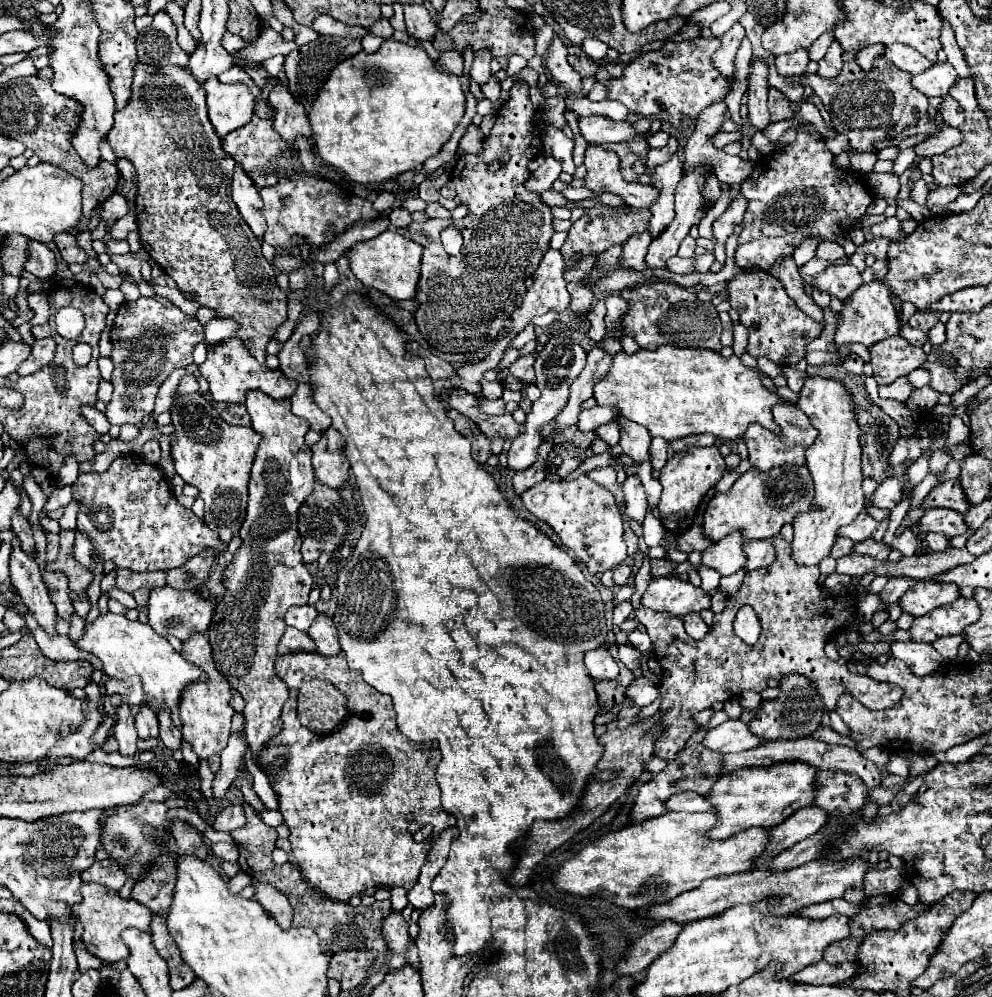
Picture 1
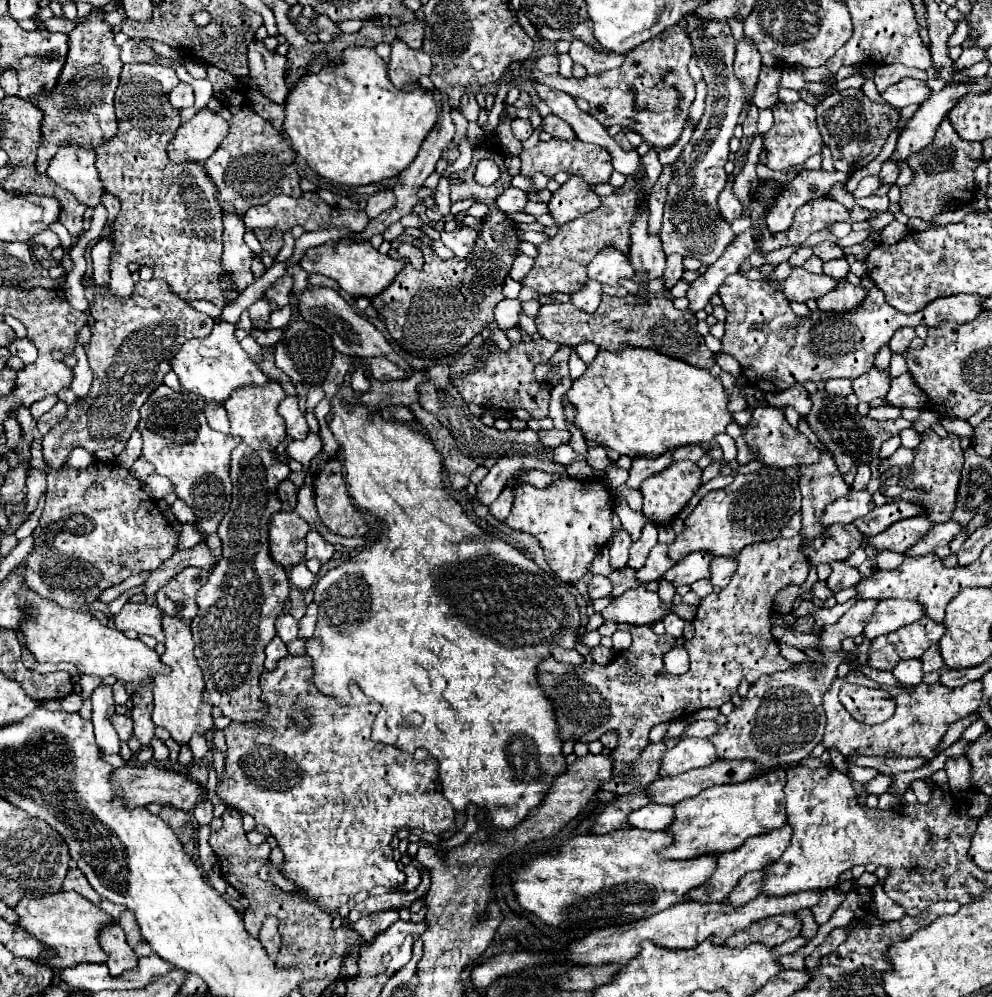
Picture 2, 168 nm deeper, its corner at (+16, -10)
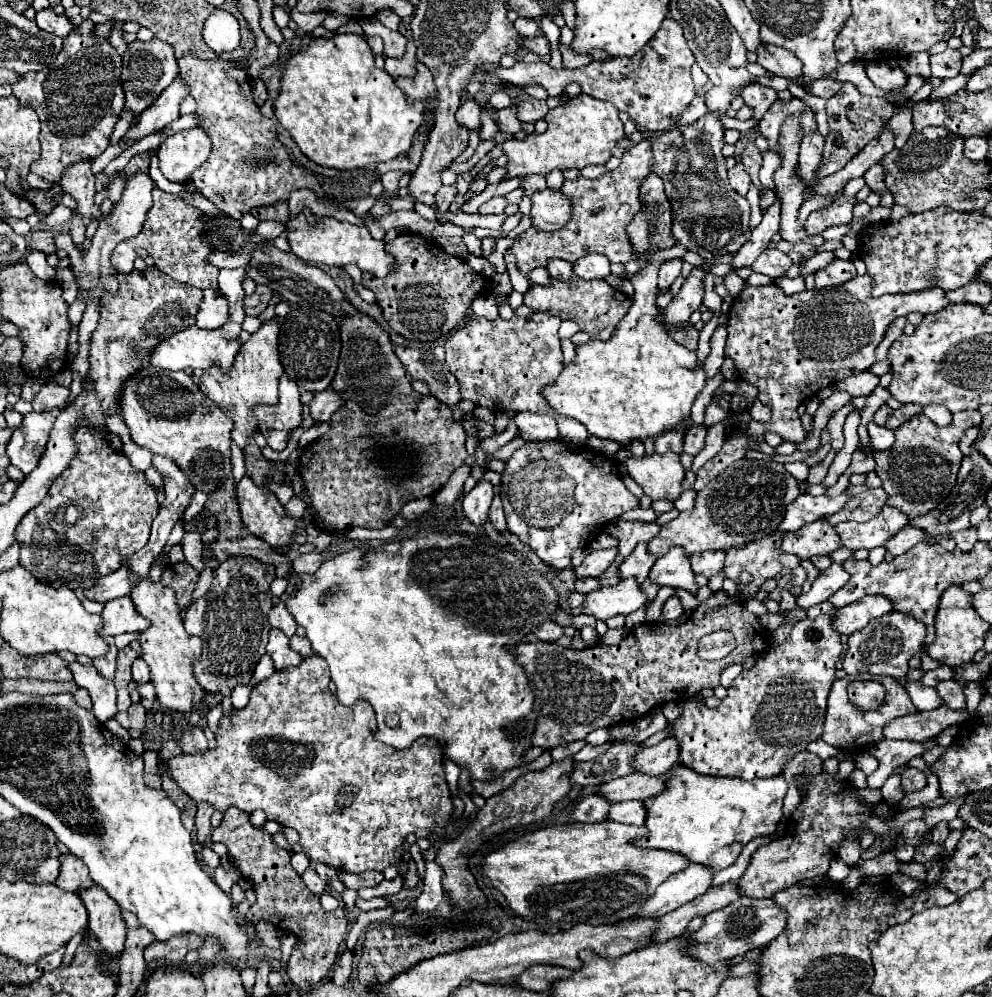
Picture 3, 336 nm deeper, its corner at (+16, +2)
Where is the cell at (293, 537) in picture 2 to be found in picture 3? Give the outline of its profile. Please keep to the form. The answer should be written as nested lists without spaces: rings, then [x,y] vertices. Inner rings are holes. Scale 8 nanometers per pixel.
[[[244,476],[236,486],[236,500],[240,518],[254,536],[276,548],[288,546],[294,540],[300,520],[288,518],[284,506],[270,490],[256,486]]]

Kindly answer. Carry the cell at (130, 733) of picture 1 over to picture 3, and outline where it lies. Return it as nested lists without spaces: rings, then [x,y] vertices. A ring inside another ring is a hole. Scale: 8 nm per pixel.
[[[108,636],[108,638],[104,638],[104,640],[108,640],[108,654],[104,654],[104,656],[100,656],[100,658],[94,658],[92,660],[92,664],[94,664],[94,668],[104,676],[104,678],[114,678],[114,668],[116,668],[116,644],[114,644],[114,638],[112,636]]]

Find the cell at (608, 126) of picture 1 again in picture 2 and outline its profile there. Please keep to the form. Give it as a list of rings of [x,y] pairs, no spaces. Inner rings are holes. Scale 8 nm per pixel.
[[[548,114],[544,118],[544,130],[550,132],[554,138],[562,138],[562,140],[578,140],[576,134],[572,132],[572,128],[568,124],[564,124],[564,120],[560,120],[558,116]]]

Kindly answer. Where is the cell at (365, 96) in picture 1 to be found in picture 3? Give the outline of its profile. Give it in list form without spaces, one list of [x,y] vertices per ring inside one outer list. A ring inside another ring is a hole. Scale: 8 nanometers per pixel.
[[[336,34],[334,38],[314,38],[306,50],[292,54],[284,62],[280,92],[274,100],[276,120],[290,132],[304,156],[312,162],[338,168],[368,168],[384,160],[392,160],[412,146],[414,134],[422,124],[424,106],[420,102],[408,104],[404,92],[394,84],[386,70],[374,66],[374,54],[366,38],[356,34]]]

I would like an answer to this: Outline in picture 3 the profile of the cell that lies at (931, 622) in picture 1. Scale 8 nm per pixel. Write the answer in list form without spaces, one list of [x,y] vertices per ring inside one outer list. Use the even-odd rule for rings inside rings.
[[[888,612],[876,620],[870,620],[860,632],[854,632],[848,638],[848,650],[842,662],[842,668],[846,674],[880,674],[880,676],[892,676],[896,680],[902,680],[908,674],[908,660],[922,650],[926,636],[926,626],[902,612]]]

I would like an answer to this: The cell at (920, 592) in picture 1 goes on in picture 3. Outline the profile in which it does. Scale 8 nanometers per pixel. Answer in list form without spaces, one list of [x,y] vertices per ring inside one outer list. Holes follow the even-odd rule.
[[[864,596],[862,600],[846,604],[842,610],[838,610],[832,618],[832,628],[836,628],[836,632],[842,632],[842,636],[850,636],[856,630],[864,628],[872,618],[878,618],[892,610],[892,602],[888,602],[884,596]]]

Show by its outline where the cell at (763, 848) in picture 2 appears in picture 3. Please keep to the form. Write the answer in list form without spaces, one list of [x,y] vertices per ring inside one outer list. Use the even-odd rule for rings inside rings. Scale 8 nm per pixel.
[[[690,864],[686,870],[672,874],[656,892],[644,902],[644,908],[634,918],[660,918],[682,904],[694,900],[696,896],[702,896],[712,882],[712,870]]]

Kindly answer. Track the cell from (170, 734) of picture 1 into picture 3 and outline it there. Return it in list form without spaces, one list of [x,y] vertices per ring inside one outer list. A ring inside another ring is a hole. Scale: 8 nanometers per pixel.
[[[138,658],[136,662],[132,662],[132,678],[140,684],[148,682],[150,680],[150,670],[148,670],[148,664],[144,664],[142,658]]]

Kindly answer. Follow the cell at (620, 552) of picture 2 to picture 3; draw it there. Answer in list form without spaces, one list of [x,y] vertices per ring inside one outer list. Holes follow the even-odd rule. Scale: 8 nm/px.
[[[608,548],[608,550],[592,550],[586,560],[582,562],[580,568],[574,570],[574,578],[598,578],[610,562],[618,556],[618,548]]]

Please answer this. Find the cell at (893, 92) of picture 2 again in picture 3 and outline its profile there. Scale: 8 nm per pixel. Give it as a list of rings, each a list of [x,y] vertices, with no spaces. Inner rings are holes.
[[[866,62],[866,74],[884,92],[898,90],[908,80],[902,68],[890,68],[886,62]]]

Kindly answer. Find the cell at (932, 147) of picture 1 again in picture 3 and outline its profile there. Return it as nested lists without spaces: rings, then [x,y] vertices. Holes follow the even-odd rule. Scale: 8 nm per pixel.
[[[880,164],[872,166],[866,174],[864,174],[864,180],[866,180],[866,186],[872,190],[872,192],[878,192],[882,194],[886,190],[884,186],[884,168]]]

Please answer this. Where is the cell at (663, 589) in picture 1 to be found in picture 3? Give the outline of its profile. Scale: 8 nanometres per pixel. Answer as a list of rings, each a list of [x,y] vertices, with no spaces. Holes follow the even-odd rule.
[[[632,578],[620,580],[610,588],[600,588],[590,592],[582,602],[582,612],[594,616],[596,620],[608,620],[616,614],[632,614],[644,606],[646,594],[640,590],[638,582]]]

